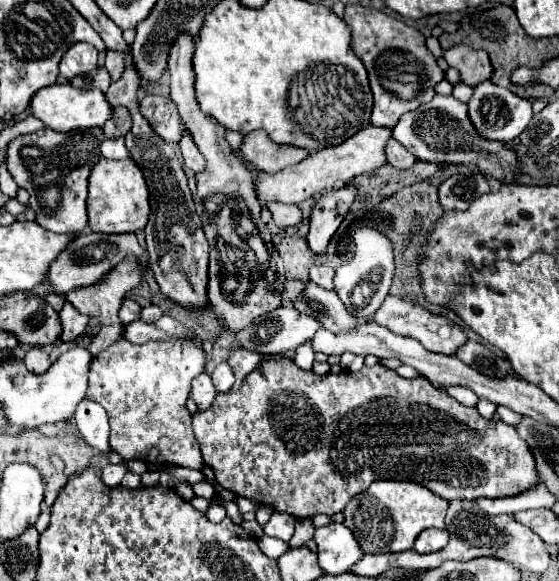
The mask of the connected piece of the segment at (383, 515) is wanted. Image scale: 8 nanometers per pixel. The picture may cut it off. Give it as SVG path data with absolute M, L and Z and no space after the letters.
M373 481L345 507L345 525L357 537L365 553L399 553L413 547L415 537L429 527L445 529L449 503L413 481Z

